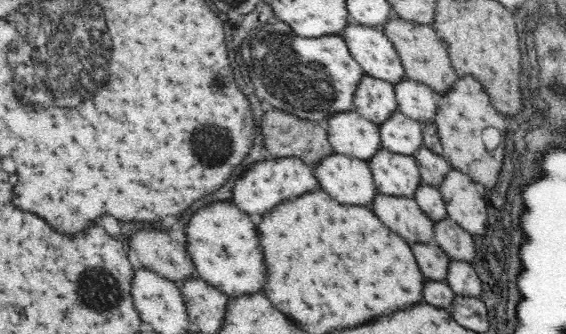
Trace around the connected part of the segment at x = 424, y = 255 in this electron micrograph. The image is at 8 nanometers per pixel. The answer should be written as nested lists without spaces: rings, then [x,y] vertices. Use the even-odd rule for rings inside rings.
[[[434,242],[410,244],[411,252],[425,278],[444,281],[451,258]]]

